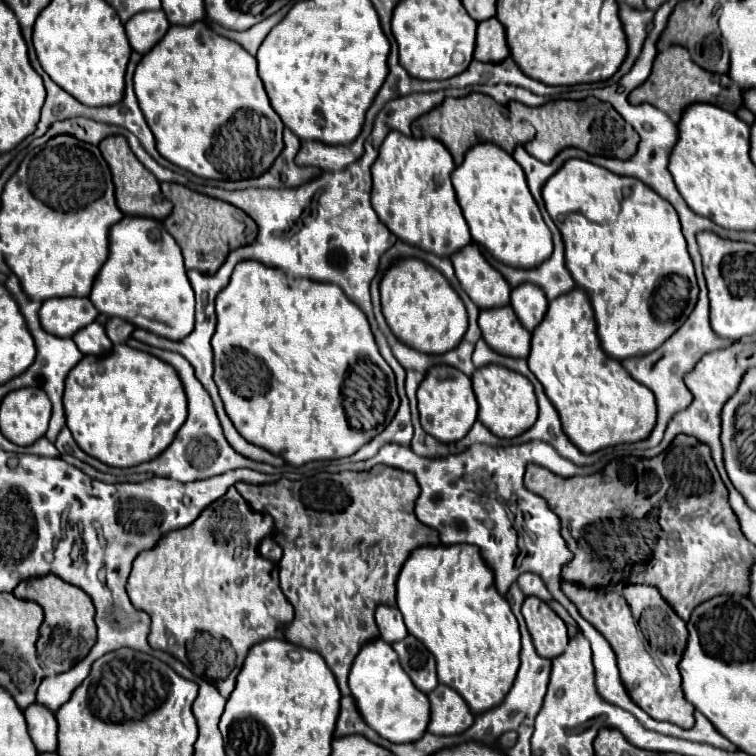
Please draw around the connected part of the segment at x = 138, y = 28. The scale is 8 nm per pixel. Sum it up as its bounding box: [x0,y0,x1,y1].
[126,11,170,55]

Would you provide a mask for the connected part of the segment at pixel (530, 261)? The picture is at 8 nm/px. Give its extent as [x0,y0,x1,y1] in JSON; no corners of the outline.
[452,143,552,269]

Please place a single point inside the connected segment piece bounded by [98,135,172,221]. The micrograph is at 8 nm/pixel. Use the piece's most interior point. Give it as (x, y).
(138, 193)

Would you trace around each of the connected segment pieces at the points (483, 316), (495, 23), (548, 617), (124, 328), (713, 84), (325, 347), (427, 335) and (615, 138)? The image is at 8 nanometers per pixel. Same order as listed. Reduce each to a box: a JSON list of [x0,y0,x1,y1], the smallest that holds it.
[[478,307,530,359],[474,17,510,61],[522,597,568,659],[106,317,134,345],[630,47,742,123],[212,261,400,467],[380,259,468,353],[524,97,640,163]]

